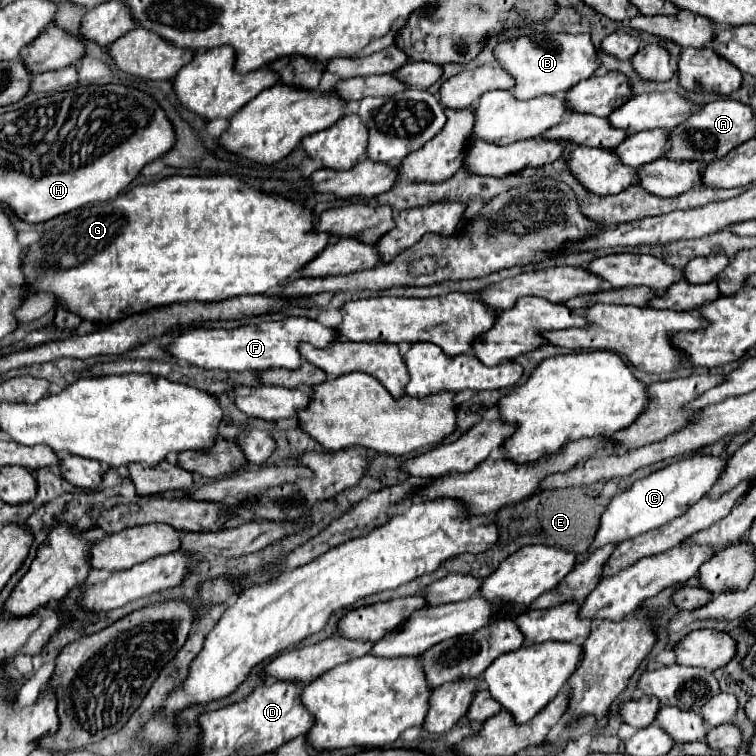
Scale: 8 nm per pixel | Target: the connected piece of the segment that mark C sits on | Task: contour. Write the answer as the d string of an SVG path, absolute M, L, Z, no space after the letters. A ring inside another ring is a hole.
M692 457L692 459L682 459L678 463L672 463L660 471L650 473L644 479L638 479L628 491L616 495L610 505L606 507L602 519L600 519L600 529L590 545L590 549L586 551L586 557L592 555L596 549L612 543L624 543L628 539L634 539L642 533L654 531L658 527L662 527L664 523L672 521L674 517L686 513L686 509L700 501L710 487L716 483L720 471L724 469L724 459L718 457Z

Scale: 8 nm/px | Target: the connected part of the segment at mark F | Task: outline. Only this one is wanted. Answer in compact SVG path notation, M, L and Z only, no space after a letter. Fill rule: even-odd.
M284 317L280 321L266 321L260 325L242 325L236 329L190 329L182 333L168 351L174 359L186 359L188 363L202 369L222 369L222 371L246 371L258 369L266 371L272 367L298 369L302 365L302 355L298 353L298 343L308 341L314 347L325 348L338 341L334 327L322 325L308 317Z

